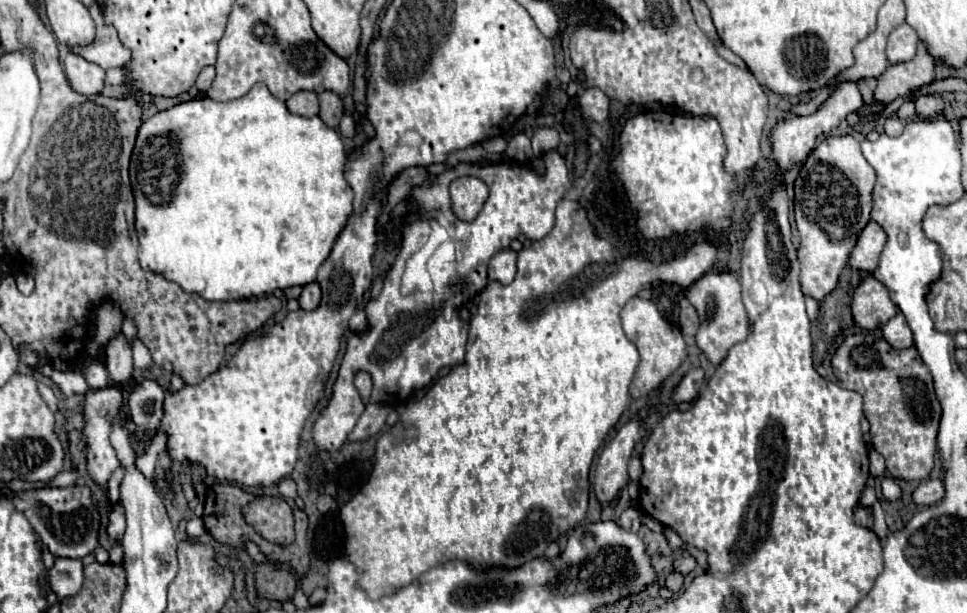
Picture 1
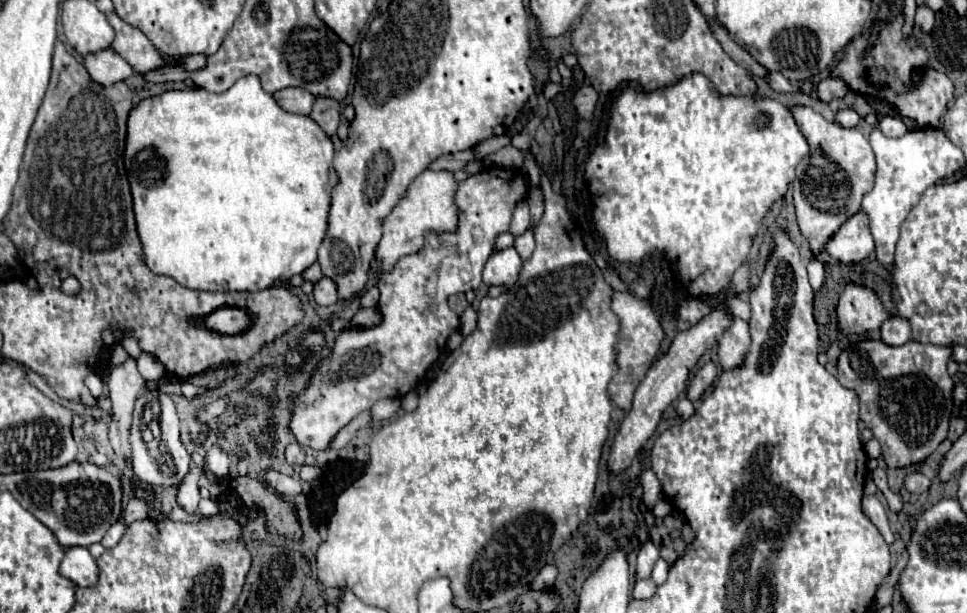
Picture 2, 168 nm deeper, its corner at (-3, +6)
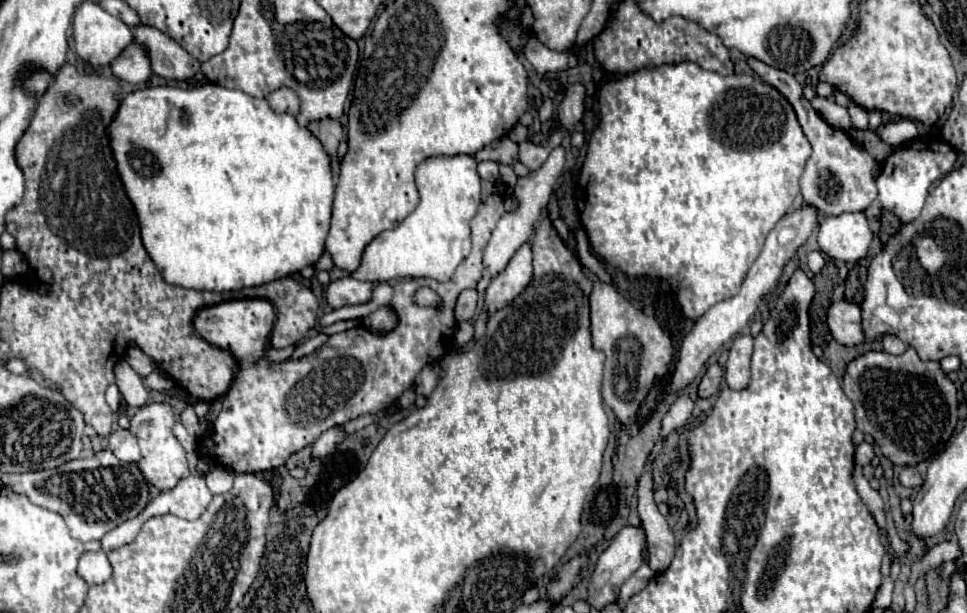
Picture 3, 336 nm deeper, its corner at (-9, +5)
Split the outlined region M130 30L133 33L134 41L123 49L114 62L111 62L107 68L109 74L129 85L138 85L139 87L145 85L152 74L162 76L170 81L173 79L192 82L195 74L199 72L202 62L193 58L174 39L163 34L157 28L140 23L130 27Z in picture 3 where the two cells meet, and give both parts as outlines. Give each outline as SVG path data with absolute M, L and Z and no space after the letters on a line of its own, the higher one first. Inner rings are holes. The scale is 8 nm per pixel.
M138 24L130 27L136 43L146 47L152 74L170 81L192 82L202 62L193 58L171 37L151 26Z
M135 41L131 42L114 59L114 62L111 62L107 72L129 85L138 85L139 87L145 85L147 79L152 76L151 62L146 47Z

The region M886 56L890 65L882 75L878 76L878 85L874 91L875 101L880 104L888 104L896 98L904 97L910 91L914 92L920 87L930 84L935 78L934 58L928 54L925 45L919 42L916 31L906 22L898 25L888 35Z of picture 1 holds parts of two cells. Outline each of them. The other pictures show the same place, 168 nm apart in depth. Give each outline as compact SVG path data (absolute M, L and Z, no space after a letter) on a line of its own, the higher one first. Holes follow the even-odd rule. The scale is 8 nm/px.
M904 22L890 32L887 40L886 56L891 66L910 61L917 52L919 37L916 31Z
M919 42L916 55L910 60L889 65L877 78L878 85L874 91L875 101L888 104L896 98L930 84L935 76L934 58L928 54L925 45Z

